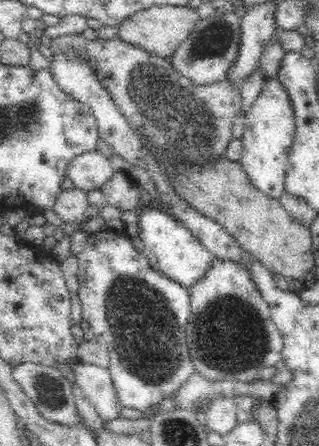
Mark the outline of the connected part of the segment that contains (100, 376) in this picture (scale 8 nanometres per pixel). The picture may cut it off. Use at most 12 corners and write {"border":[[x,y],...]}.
{"border":[[80,362],[72,371],[88,407],[104,423],[123,406],[109,369]]}

